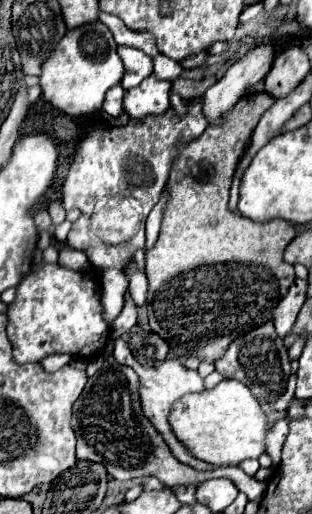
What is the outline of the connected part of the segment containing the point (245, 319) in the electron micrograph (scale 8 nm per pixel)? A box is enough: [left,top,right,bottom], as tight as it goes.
[145,92,295,362]

